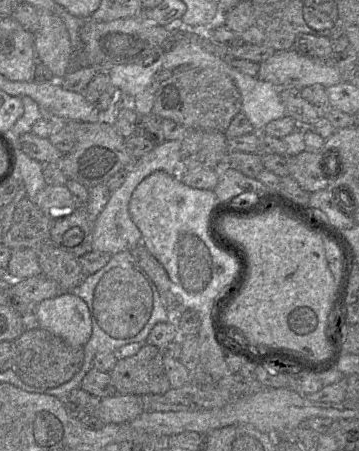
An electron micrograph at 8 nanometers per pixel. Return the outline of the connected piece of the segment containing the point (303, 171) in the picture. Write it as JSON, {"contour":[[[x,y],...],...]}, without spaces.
{"contour":[[[303,152],[288,158],[289,175],[300,187],[309,192],[328,188],[328,181],[320,171],[320,156],[323,152]]]}

